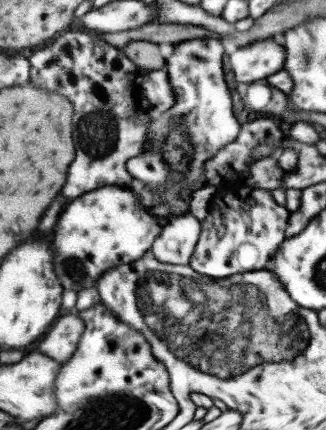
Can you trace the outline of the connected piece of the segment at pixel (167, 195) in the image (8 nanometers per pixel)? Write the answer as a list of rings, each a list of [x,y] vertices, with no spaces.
[[[213,37],[175,45],[174,52],[166,60],[166,70],[175,91],[176,104],[165,113],[155,112],[147,139],[153,141],[152,149],[129,161],[130,172],[136,178],[147,185],[159,186],[163,203],[169,206],[169,219],[191,212],[191,198],[195,193],[192,187],[202,178],[205,162],[219,148],[235,141],[242,131],[242,123],[235,115],[234,99],[224,72],[229,49],[229,44]]]

